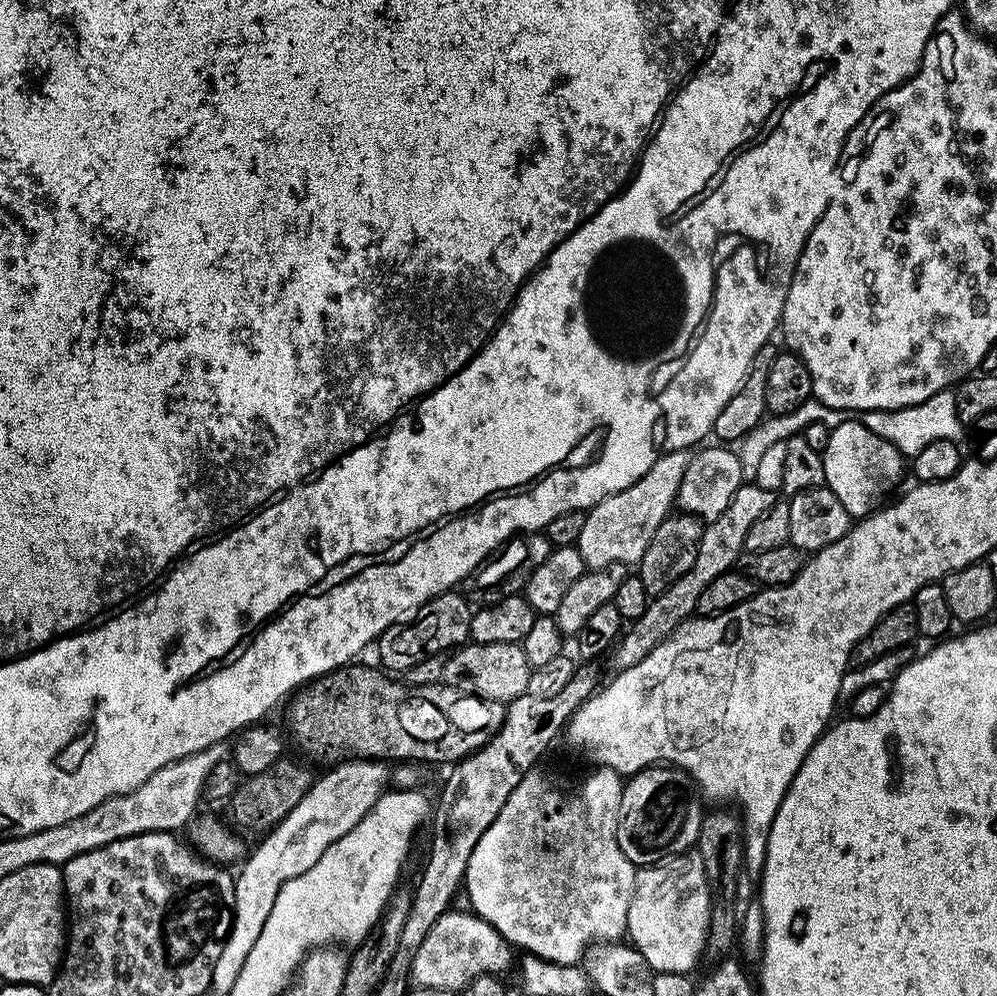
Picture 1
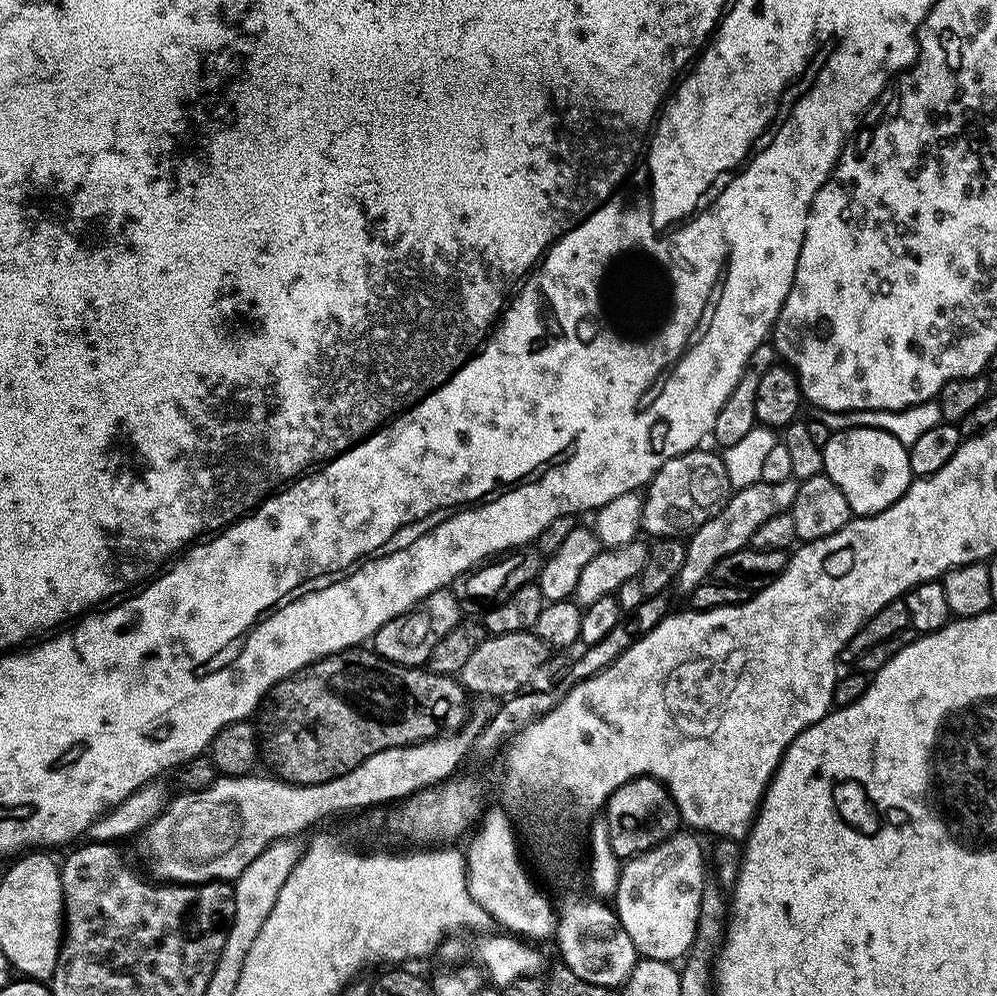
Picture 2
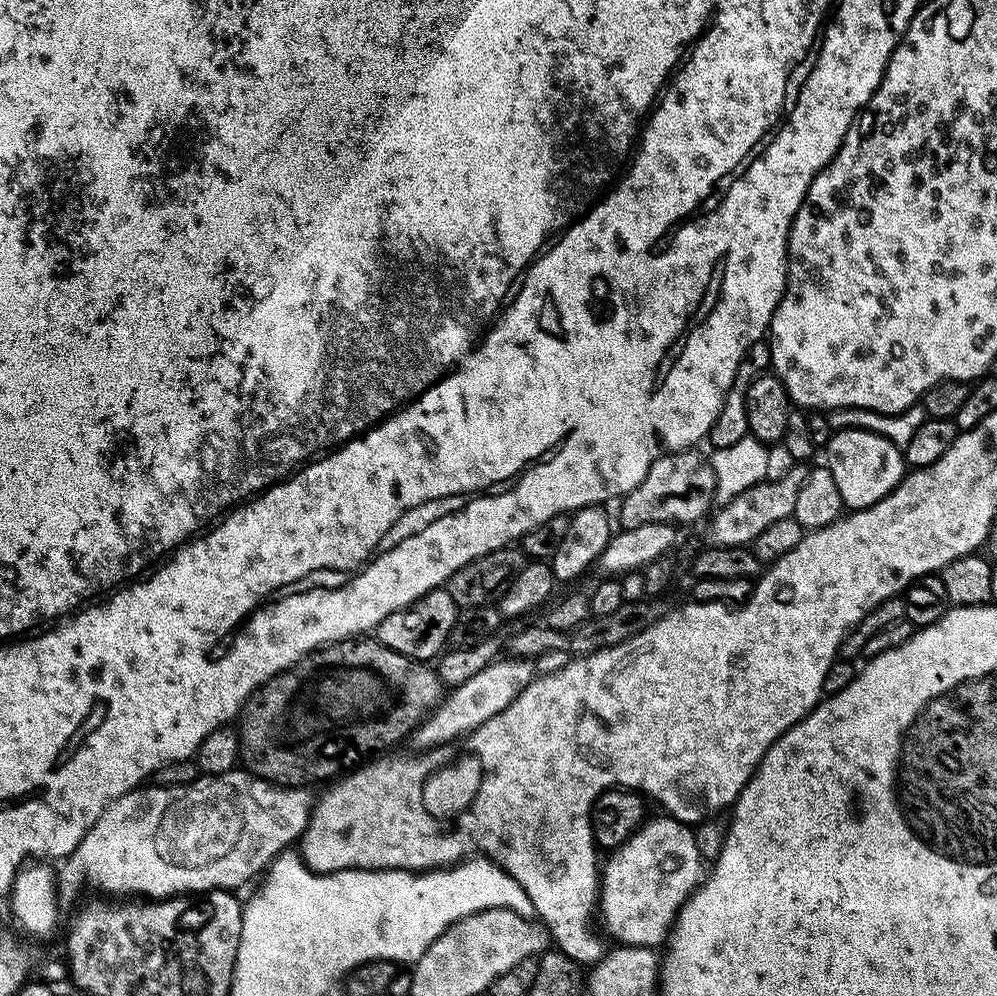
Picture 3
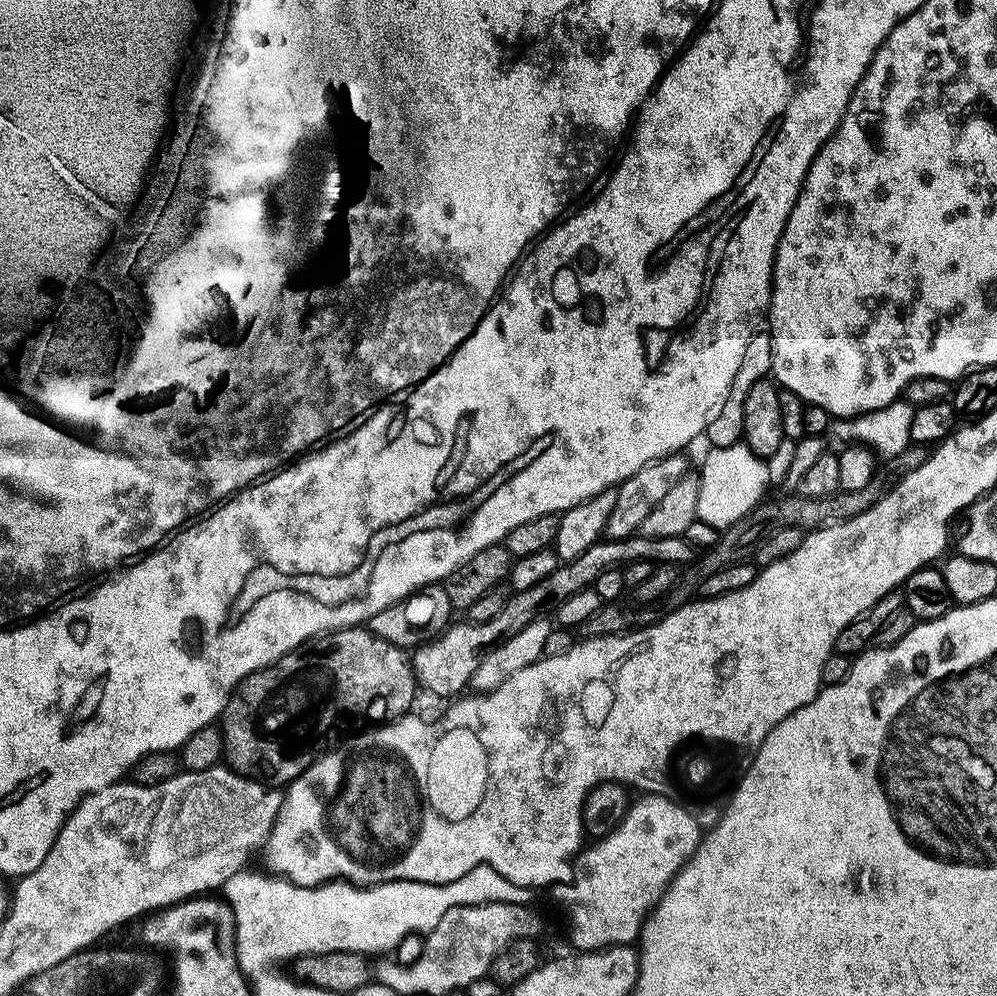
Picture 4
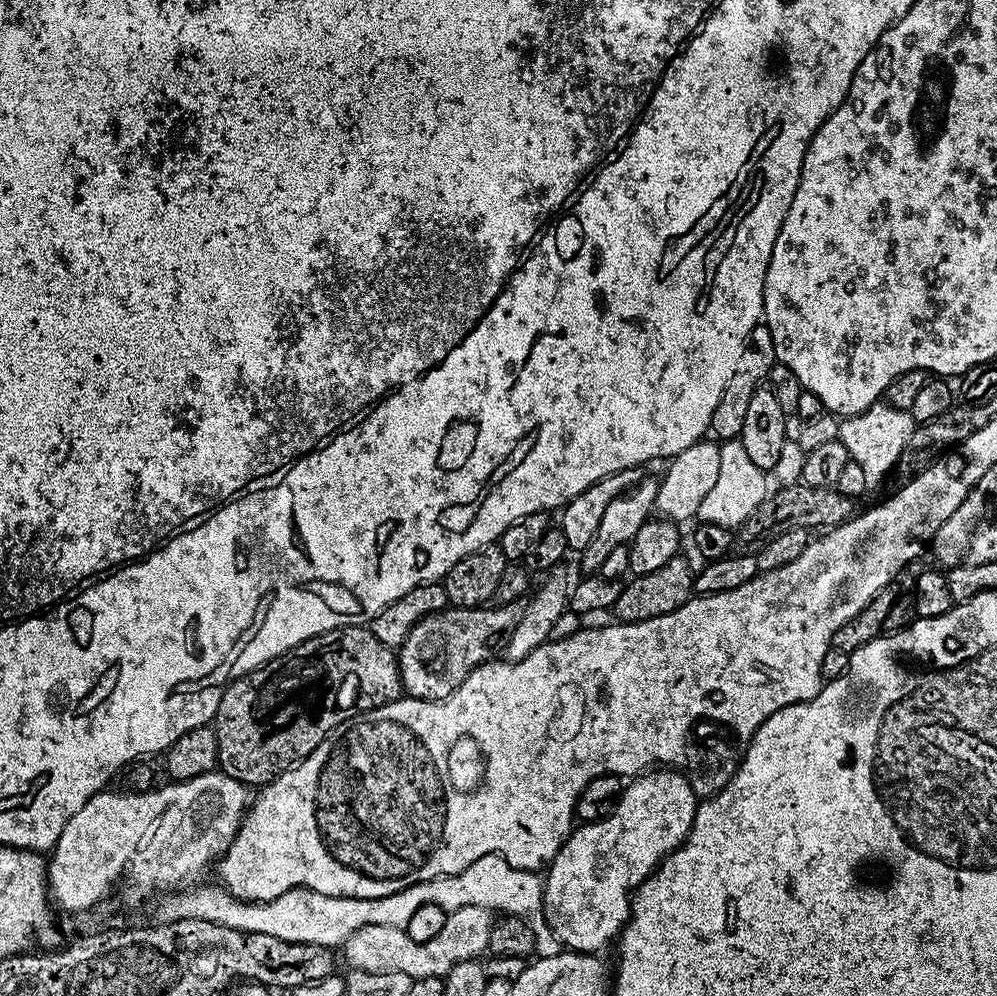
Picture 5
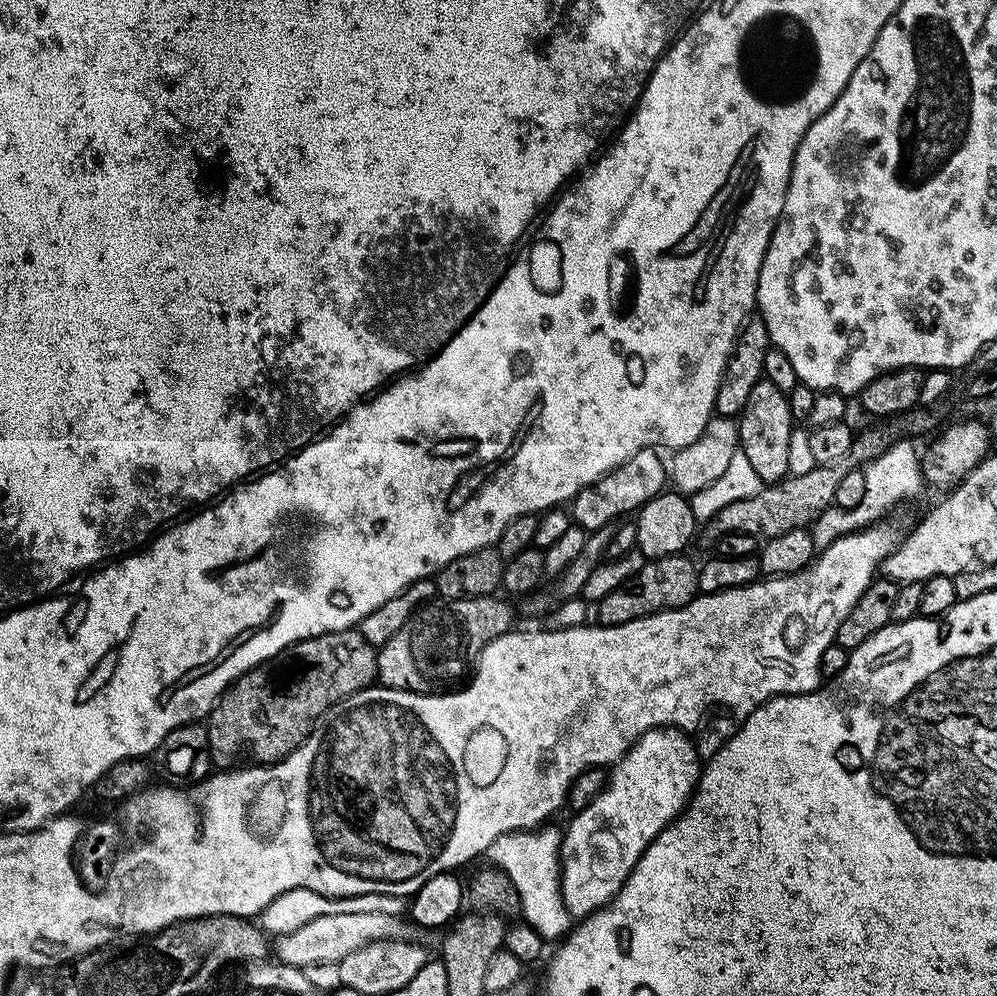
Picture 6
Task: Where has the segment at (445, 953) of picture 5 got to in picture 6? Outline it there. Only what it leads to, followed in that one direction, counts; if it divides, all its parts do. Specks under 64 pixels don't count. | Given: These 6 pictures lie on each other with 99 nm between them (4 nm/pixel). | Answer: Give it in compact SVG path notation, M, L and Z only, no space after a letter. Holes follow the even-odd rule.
M378 911L320 915L299 927L297 931L279 935L274 942L274 954L280 963L305 970L314 964L338 964L363 945L380 940L405 939L408 932L402 921L400 916Z

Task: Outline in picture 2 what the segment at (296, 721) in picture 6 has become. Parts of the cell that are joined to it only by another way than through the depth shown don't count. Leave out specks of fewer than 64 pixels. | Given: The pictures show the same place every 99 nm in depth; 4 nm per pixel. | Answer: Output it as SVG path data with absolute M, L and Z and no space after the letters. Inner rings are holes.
M368 646L347 648L345 652L336 652L333 656L324 656L321 660L316 660L312 664L307 664L304 668L299 668L292 676L287 676L285 680L279 680L268 691L268 695L264 697L258 709L260 720L255 721L256 731L260 738L260 756L263 763L264 760L268 763L269 769L267 768L267 771L273 777L282 779L287 784L321 784L322 782L330 782L334 778L354 770L354 766L366 762L366 758L370 758L370 754L378 754L378 750L397 748L407 744L421 744L422 741L433 739L441 735L441 733L451 734L463 728L470 716L470 713L468 713L468 699L470 699L469 693L456 676L439 676L436 672L428 671L427 667L424 666L407 668L401 664L395 664L386 658L382 658Z

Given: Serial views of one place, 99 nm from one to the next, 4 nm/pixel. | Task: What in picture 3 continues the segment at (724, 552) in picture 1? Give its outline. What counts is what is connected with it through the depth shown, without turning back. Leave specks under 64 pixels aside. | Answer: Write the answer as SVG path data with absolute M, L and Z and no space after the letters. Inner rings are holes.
M794 464L785 477L778 480L766 478L738 494L731 502L721 505L711 517L712 525L708 528L709 534L712 535L711 543L715 546L743 548L751 545L752 540L758 538L758 534L762 534L762 530L768 529L773 522L791 516L799 487L805 482L808 471L807 465Z

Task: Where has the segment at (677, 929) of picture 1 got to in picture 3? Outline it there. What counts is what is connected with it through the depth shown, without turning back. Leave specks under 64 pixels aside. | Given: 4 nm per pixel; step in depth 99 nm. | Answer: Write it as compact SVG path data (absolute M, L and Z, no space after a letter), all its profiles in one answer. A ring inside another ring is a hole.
M659 815L653 820L652 817L645 819L639 830L602 864L602 875L598 880L598 920L602 928L604 923L603 931L624 946L659 949L667 941L681 906L689 900L702 879L702 859L695 845L693 829L673 816Z

